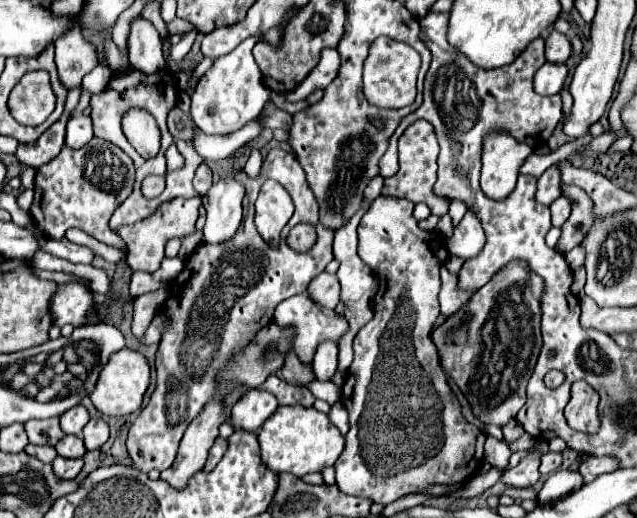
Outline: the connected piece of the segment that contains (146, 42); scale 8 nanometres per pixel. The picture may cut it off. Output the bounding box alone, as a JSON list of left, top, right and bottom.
[129,17,163,75]

